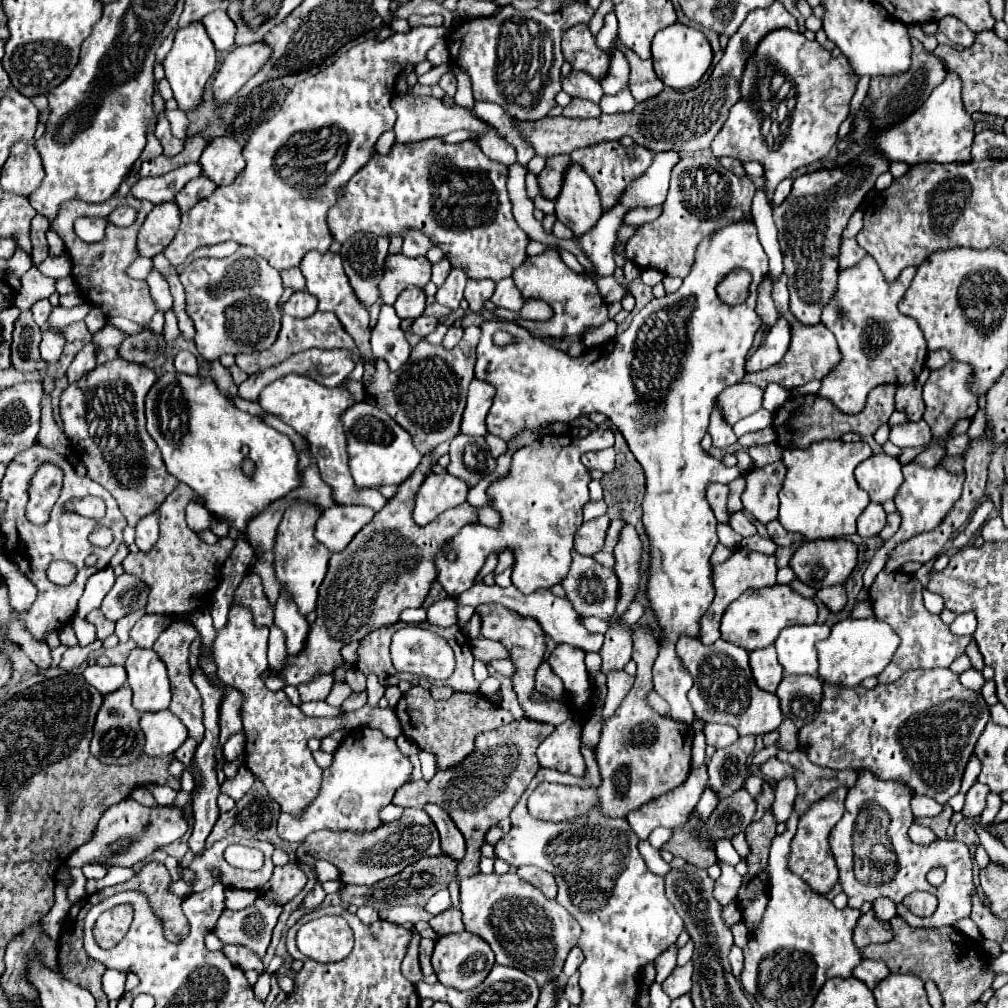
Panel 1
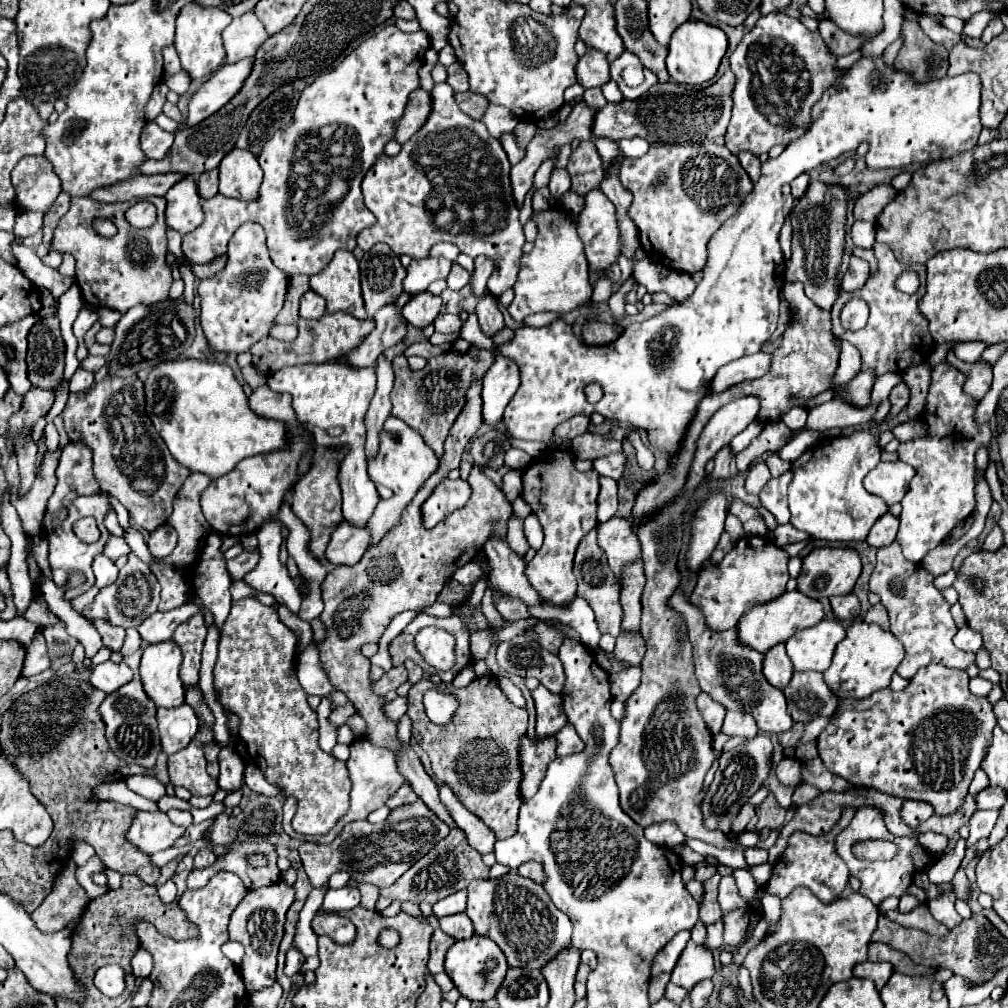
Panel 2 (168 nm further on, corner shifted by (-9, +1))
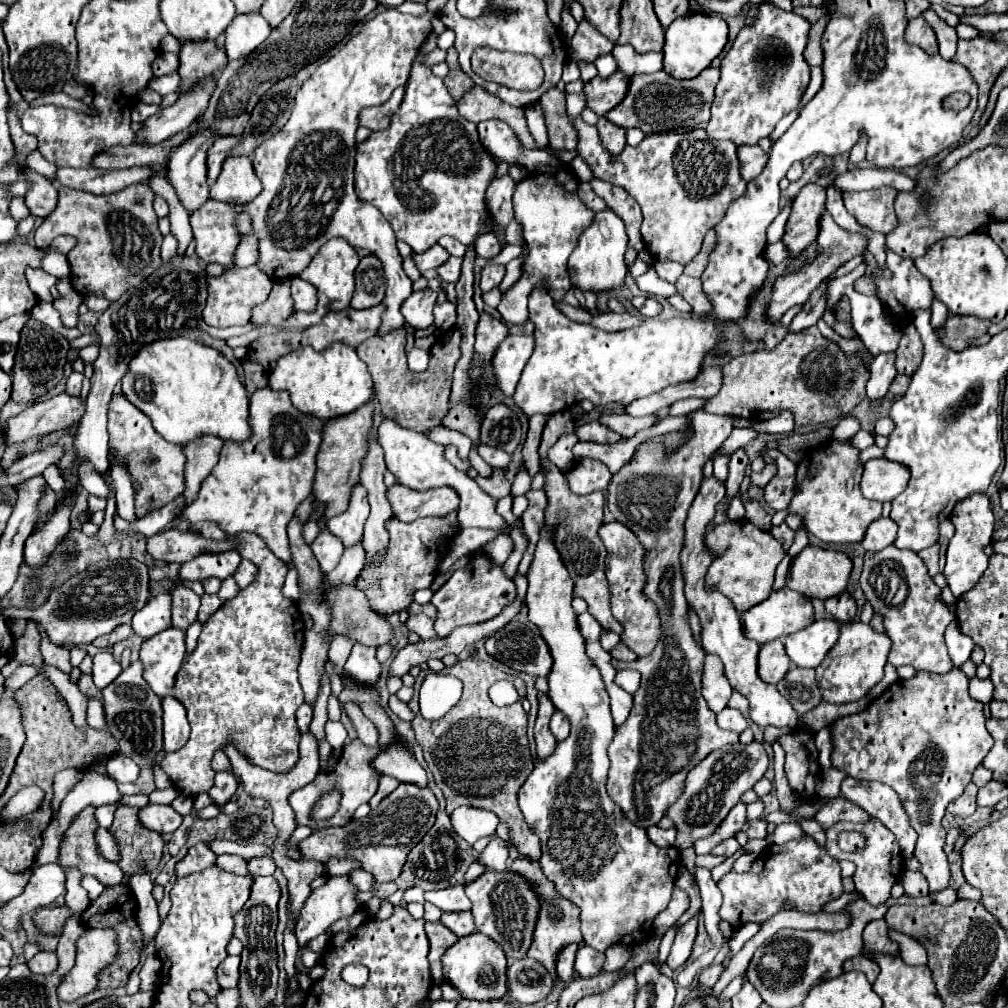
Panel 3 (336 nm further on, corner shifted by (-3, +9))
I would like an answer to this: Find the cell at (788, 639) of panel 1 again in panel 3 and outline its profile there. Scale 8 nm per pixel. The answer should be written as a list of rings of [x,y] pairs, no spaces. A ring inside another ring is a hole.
[[[833,618],[815,620],[811,626],[783,638],[793,666],[817,668],[839,638],[839,622]]]

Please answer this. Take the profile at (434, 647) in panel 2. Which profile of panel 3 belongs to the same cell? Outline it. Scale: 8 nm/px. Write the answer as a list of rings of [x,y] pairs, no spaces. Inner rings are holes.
[[[473,556],[469,564],[461,570],[457,570],[443,586],[434,593],[431,603],[437,610],[437,620],[435,620],[435,632],[437,634],[451,634],[459,626],[467,624],[479,624],[495,618],[499,612],[503,612],[505,604],[511,604],[515,600],[515,584],[513,580],[505,578],[501,572],[501,566],[491,564],[483,556]],[[463,578],[473,578],[473,580],[463,580]]]

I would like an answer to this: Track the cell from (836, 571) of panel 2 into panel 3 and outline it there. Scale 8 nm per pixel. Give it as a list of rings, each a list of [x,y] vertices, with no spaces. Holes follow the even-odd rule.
[[[805,546],[793,560],[787,588],[805,594],[807,598],[837,596],[847,588],[851,574],[851,560],[843,552],[823,550],[819,546]]]

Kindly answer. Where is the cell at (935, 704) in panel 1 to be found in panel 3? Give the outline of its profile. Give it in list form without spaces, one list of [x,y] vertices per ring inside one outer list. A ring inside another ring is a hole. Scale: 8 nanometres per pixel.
[[[955,668],[947,674],[917,672],[907,680],[897,680],[863,712],[835,720],[829,730],[833,742],[833,768],[843,770],[847,776],[857,780],[879,780],[883,784],[889,784],[899,794],[911,818],[911,826],[919,834],[915,856],[921,862],[921,874],[929,882],[929,892],[945,890],[951,880],[951,870],[947,854],[943,852],[945,828],[941,826],[941,818],[947,806],[963,794],[965,786],[971,782],[973,770],[983,762],[993,746],[993,738],[985,728],[983,704],[969,696],[967,676],[963,674],[963,670]]]

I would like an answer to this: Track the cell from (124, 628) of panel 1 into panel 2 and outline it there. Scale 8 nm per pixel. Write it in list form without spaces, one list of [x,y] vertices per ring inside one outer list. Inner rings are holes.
[[[129,628],[129,630],[127,630],[125,644],[123,644],[123,648],[121,648],[121,654],[123,654],[123,656],[129,656],[129,654],[137,652],[139,646],[141,646],[141,636],[139,636],[139,632],[137,632],[135,628]]]

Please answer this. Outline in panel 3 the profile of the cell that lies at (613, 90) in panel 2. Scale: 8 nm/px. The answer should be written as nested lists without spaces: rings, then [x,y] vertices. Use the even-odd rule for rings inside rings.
[[[611,54],[597,58],[597,60],[595,60],[595,66],[597,66],[597,70],[599,70],[599,76],[601,76],[601,78],[613,76],[613,72],[617,70],[617,62],[613,60],[613,56],[611,56]]]

